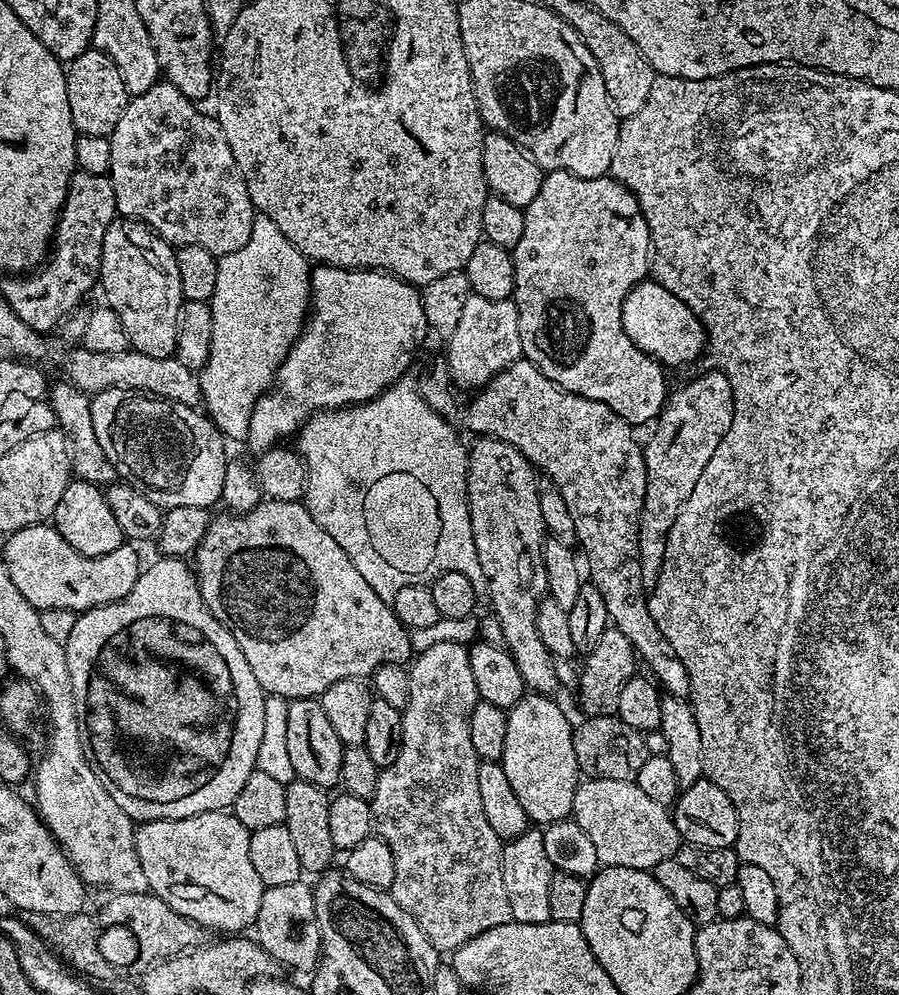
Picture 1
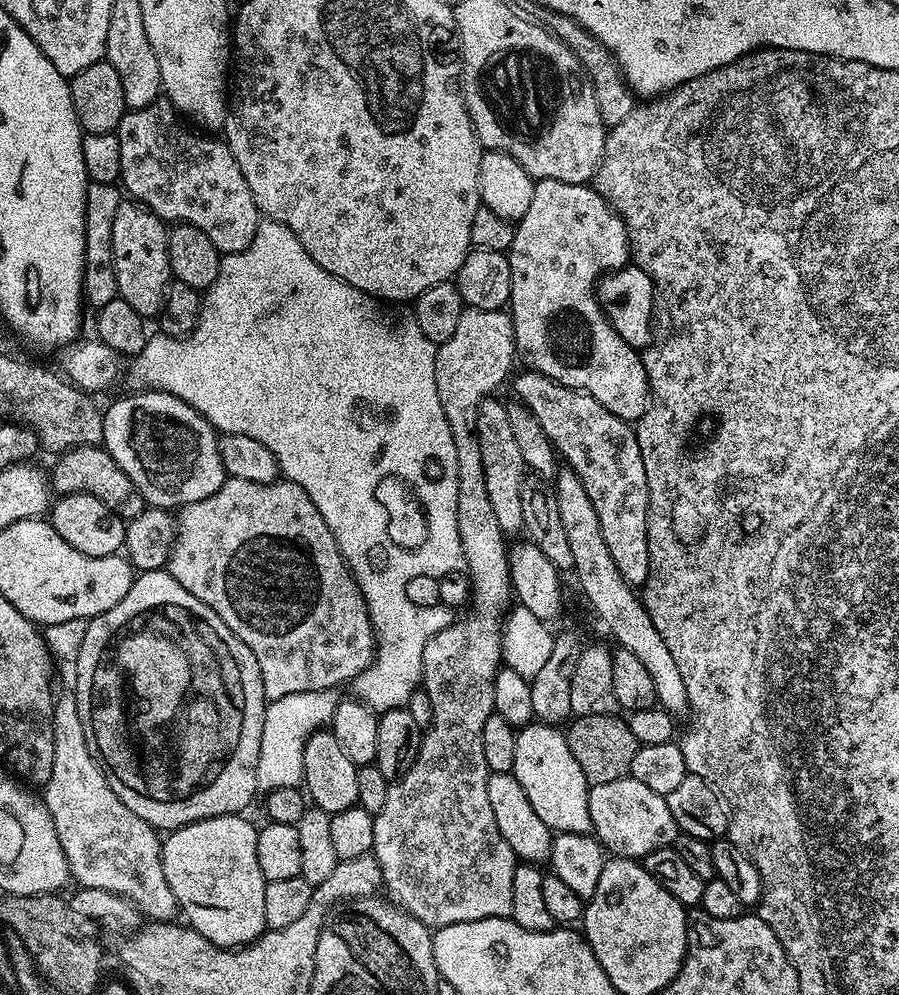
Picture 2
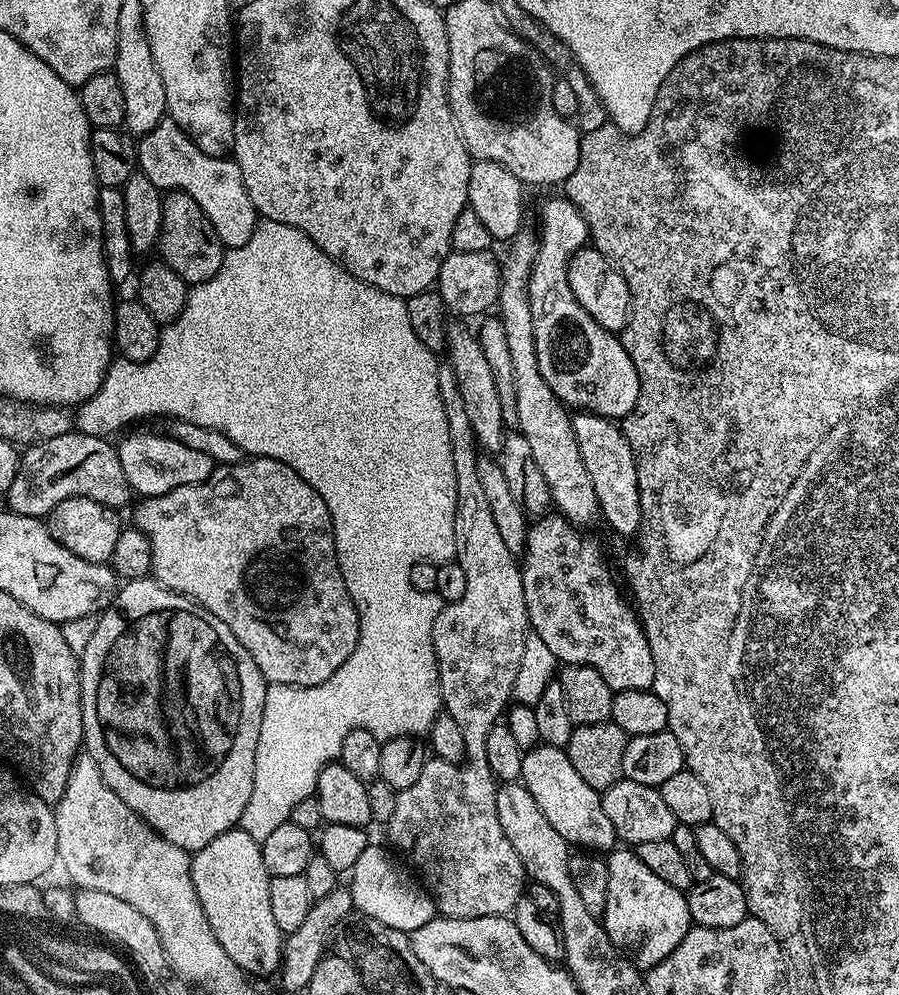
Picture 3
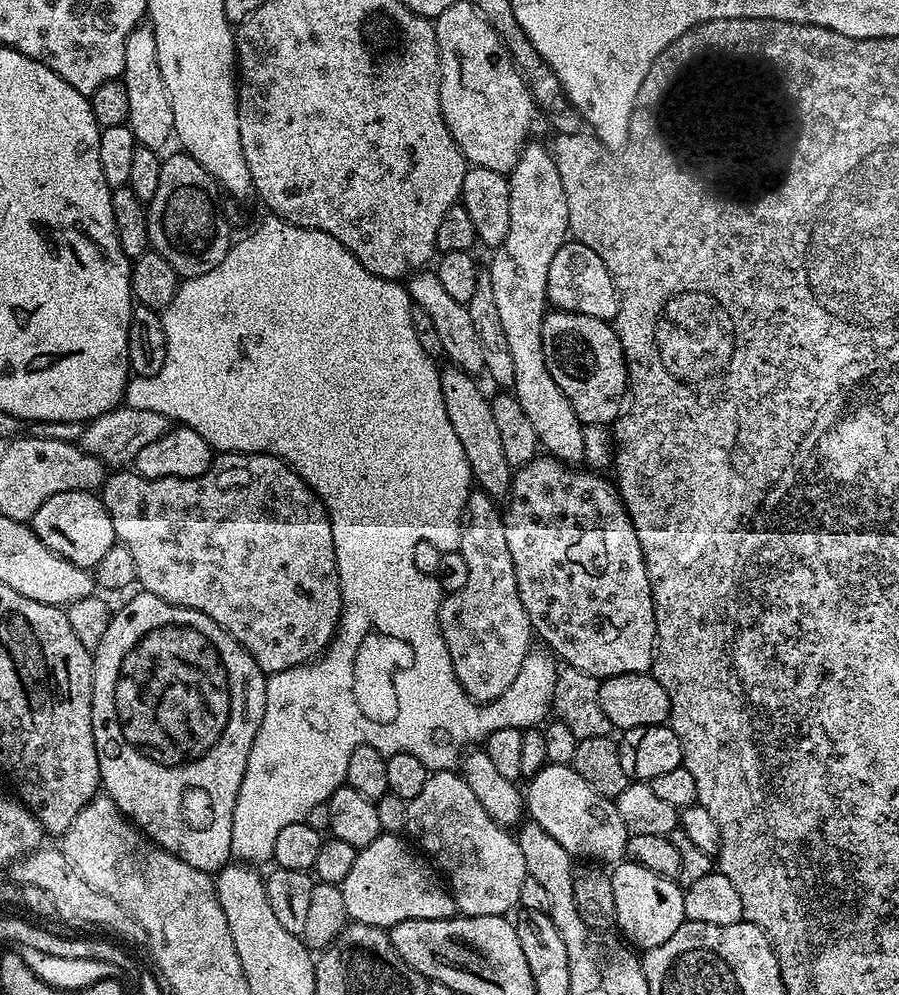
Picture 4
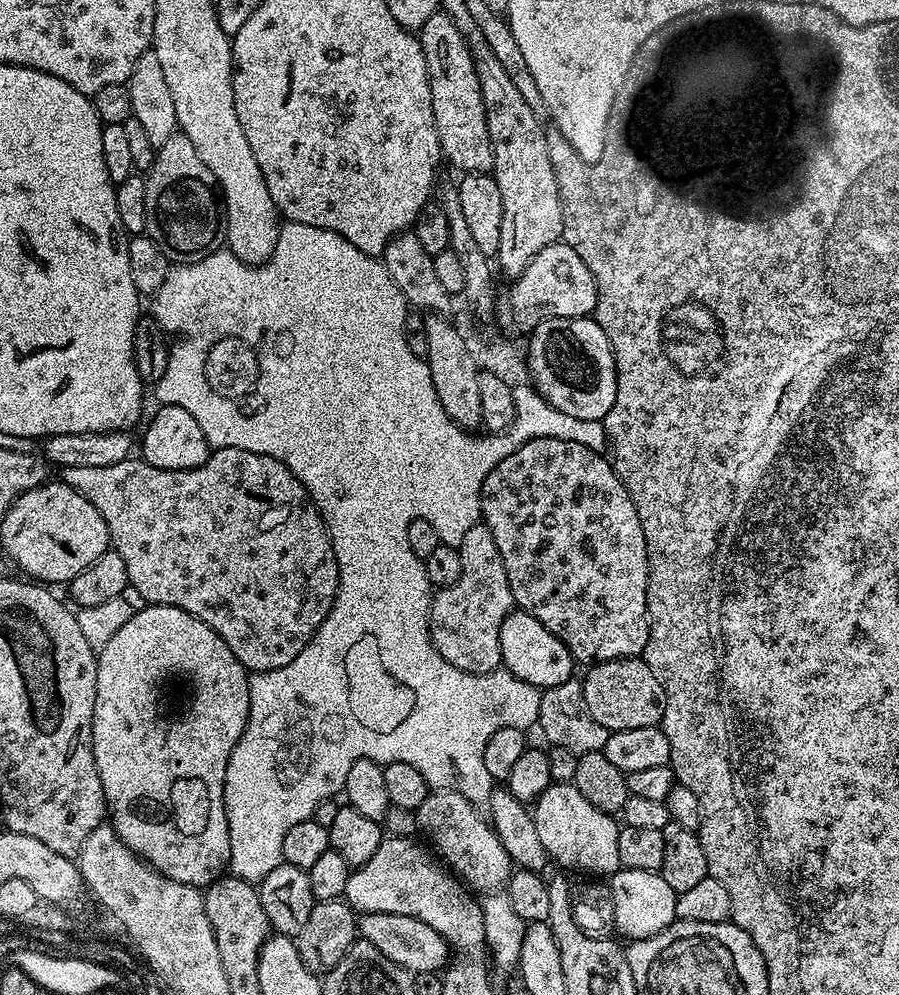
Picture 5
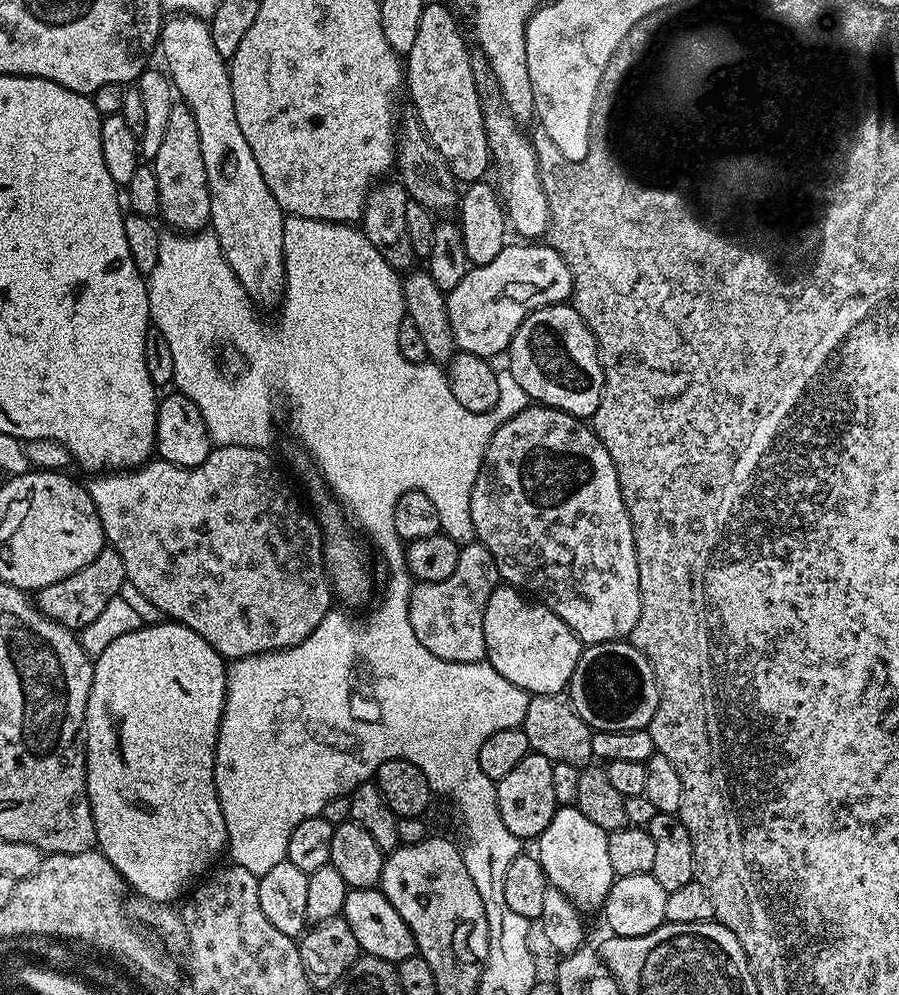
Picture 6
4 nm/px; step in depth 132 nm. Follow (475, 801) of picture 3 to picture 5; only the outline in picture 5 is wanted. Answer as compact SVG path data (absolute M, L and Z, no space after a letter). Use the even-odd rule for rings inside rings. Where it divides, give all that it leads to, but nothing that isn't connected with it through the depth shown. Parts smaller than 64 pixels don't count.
M483 522L470 526L459 540L462 574L458 574L458 582L454 582L454 586L441 588L433 595L432 605L428 607L428 633L432 645L442 658L446 658L446 662L450 662L450 666L458 666L458 670L470 674L486 674L501 667L500 631L502 622L514 608L512 591L506 578L506 566L502 566L502 554L498 554L498 542L494 542L494 534L490 534ZM432 790L429 791L426 802L422 802L422 806L416 808L416 827L419 835L421 837L424 835L423 839L434 849L435 855L469 889L487 894L493 890L503 889L507 885L514 865L491 823L476 812L479 812L477 805L462 798L462 794Z

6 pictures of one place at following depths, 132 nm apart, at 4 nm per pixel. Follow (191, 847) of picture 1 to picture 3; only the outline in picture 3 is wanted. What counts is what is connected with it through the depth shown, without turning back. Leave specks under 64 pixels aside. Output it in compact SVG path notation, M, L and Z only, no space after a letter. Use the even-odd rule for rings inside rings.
M237 826L226 834L218 834L218 838L214 838L214 842L210 842L210 846L206 846L201 852L195 853L191 861L198 902L202 902L204 913L210 922L210 930L214 930L214 936L218 938L218 942L222 942L226 954L230 954L236 965L252 978L281 971L286 936L278 930L278 922L274 922L270 906L270 877L262 862L260 844Z

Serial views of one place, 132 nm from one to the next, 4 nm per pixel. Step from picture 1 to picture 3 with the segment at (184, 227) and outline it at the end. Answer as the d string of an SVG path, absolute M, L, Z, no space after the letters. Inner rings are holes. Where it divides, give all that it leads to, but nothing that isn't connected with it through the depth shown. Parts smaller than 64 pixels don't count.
M165 118L146 135L139 137L136 162L154 186L161 190L175 190L190 194L206 218L214 226L225 249L241 248L250 242L258 223L258 213L246 194L246 182L242 182L242 170L235 159L211 156L190 139L170 118Z

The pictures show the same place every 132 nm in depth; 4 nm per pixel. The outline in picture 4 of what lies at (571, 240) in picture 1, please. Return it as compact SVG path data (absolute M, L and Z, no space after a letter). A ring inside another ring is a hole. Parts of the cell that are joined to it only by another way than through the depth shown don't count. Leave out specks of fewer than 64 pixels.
M549 311L542 322L542 354L546 354L550 378L566 394L579 420L605 426L615 421L626 400L629 375L624 346L611 323L577 312Z

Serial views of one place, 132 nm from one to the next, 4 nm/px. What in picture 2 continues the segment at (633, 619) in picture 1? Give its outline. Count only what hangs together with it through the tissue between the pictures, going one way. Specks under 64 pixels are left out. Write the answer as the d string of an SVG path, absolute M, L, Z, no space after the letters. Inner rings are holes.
M524 370L524 373L520 377L518 376L511 381L511 384L513 383L512 388L516 391L515 399L532 413L532 416L538 422L538 426L546 432L546 438L555 448L557 457L572 469L573 474L580 479L582 486L586 488L586 494L590 496L590 502L594 504L594 514L598 516L598 526L602 526L602 539L606 542L606 550L610 550L610 558L614 558L614 566L618 568L618 574L628 585L642 586L648 580L648 563L650 562L650 554L648 553L648 483L646 482L648 471L646 466L642 466L642 450L638 448L638 438L633 425L629 421L610 414L610 410L606 410L606 406L602 406L602 402L594 402L594 398L590 398L585 392L575 392L572 388L567 388L550 378L546 378L540 372Z

